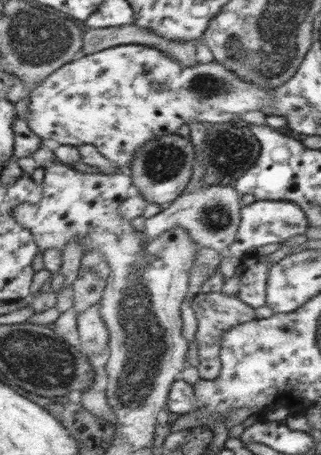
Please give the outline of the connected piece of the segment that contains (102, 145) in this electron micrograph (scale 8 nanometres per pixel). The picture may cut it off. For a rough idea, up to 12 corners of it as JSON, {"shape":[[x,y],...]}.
{"shape":[[151,46],[75,58],[29,93],[42,140],[126,171],[193,119],[272,105],[215,60]]}

